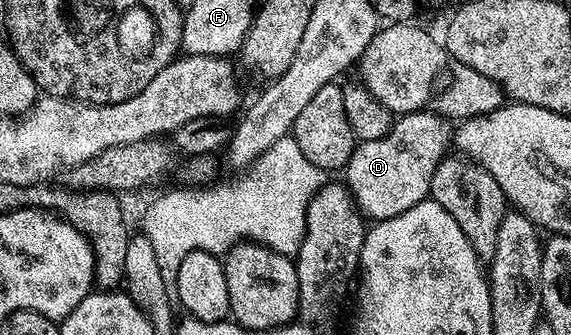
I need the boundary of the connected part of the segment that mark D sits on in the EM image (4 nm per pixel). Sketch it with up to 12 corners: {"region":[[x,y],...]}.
{"region":[[399,115],[342,171],[356,209],[393,218],[432,192],[450,126]]}

